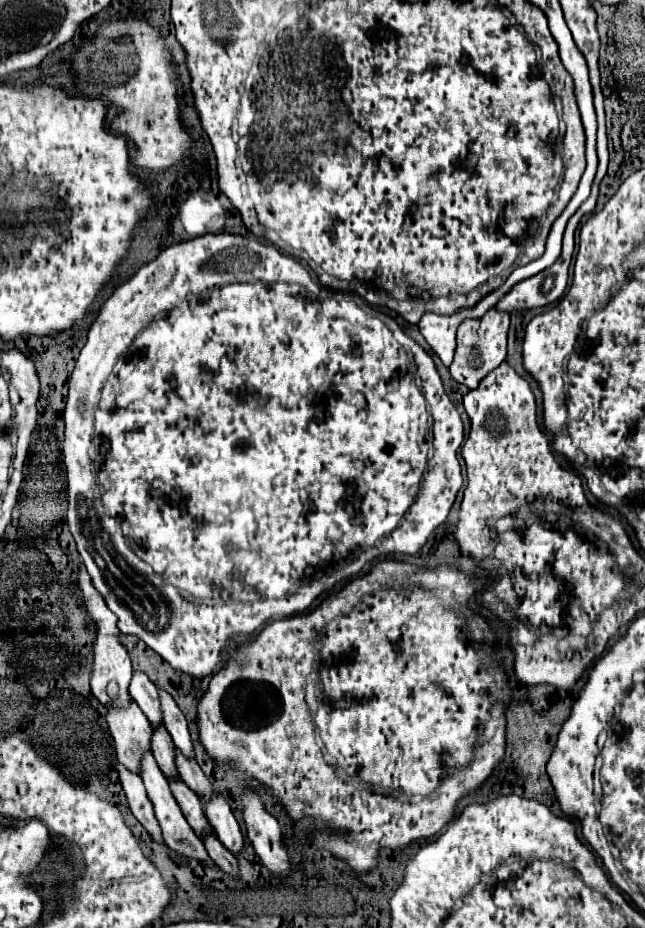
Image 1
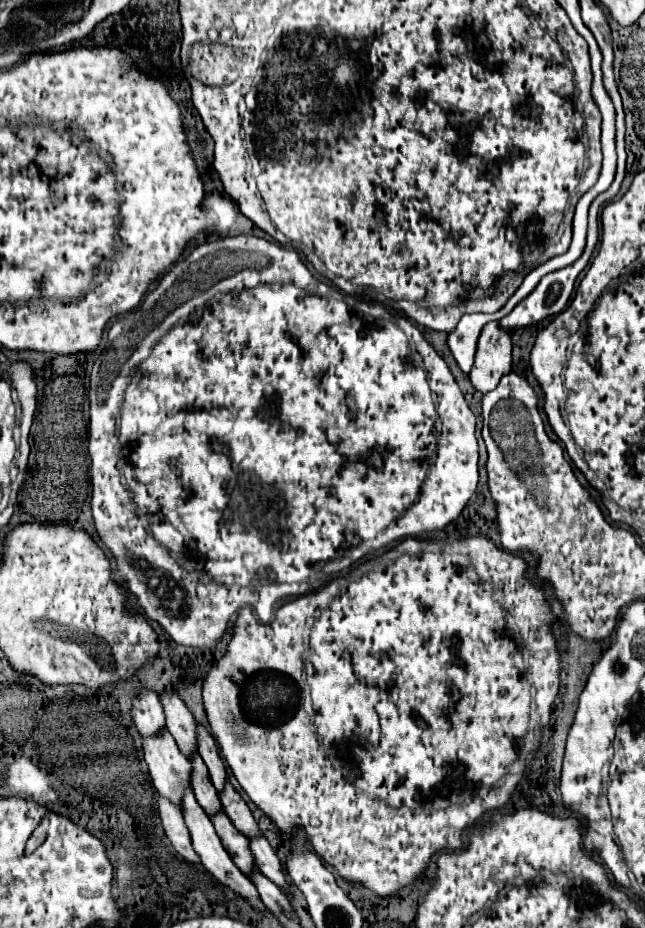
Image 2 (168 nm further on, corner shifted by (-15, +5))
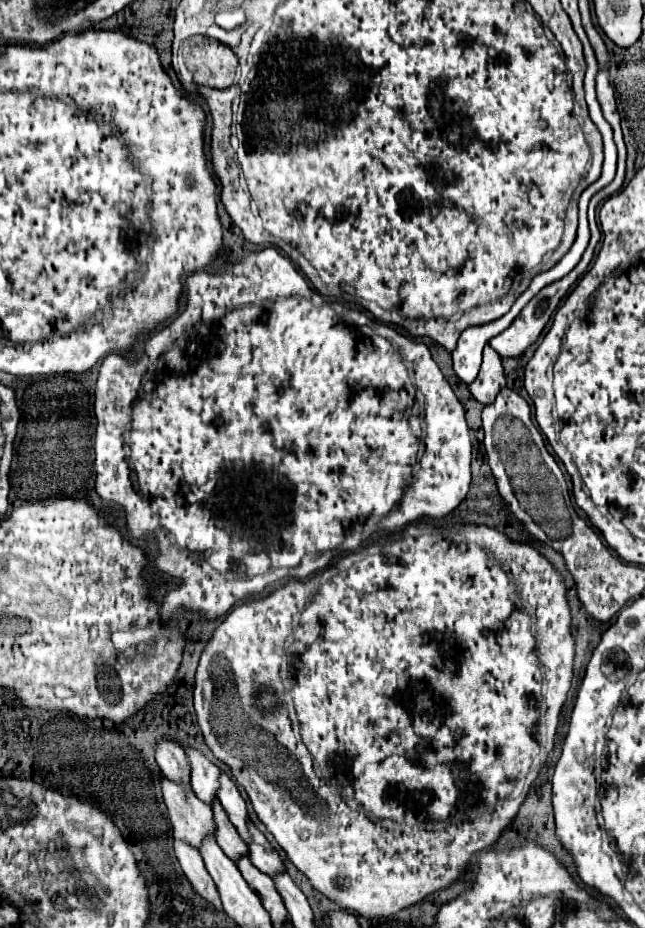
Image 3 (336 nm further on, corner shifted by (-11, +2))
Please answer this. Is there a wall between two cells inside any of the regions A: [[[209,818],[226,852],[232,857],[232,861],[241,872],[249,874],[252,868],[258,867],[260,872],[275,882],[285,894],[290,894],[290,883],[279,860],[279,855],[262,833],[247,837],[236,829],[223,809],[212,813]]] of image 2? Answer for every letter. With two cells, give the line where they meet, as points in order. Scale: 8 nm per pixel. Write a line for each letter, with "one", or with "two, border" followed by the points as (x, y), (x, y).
A: two, border (249, 837), (248, 851), (252, 856), (255, 866)

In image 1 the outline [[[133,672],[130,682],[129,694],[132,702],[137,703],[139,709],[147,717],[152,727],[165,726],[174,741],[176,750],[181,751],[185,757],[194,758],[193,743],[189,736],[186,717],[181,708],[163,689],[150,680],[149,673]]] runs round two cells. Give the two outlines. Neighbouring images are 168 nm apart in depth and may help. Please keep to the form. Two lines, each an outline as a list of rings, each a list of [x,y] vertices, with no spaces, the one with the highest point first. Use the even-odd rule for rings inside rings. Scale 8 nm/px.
[[[140,671],[133,672],[130,682],[129,694],[132,702],[137,703],[152,727],[164,726],[158,686],[150,680],[149,673],[146,672],[145,675]]]
[[[158,688],[158,693],[160,695],[163,723],[174,741],[176,750],[181,751],[181,754],[184,754],[185,757],[194,758],[194,747],[189,736],[188,723],[184,713],[181,712],[181,708],[178,707],[169,692]]]

